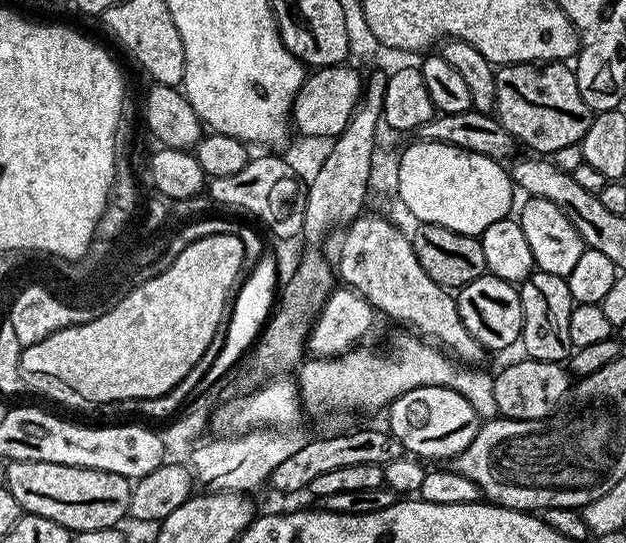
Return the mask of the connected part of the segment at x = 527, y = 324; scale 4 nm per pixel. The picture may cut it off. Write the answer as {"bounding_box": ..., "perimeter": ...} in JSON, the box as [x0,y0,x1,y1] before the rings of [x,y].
{"bounding_box":[520,271,576,362],"perimeter":[[[535,271],[525,281],[521,282],[520,292],[522,294],[522,335],[520,345],[521,348],[526,348],[525,356],[535,361],[565,362],[572,352],[572,346],[568,339],[568,319],[572,319],[572,311],[576,304],[568,291],[566,278],[560,275]]]}

